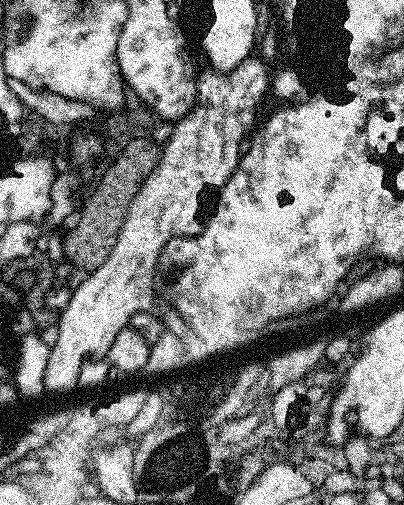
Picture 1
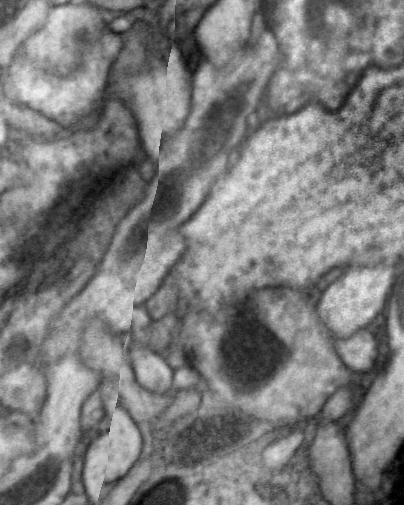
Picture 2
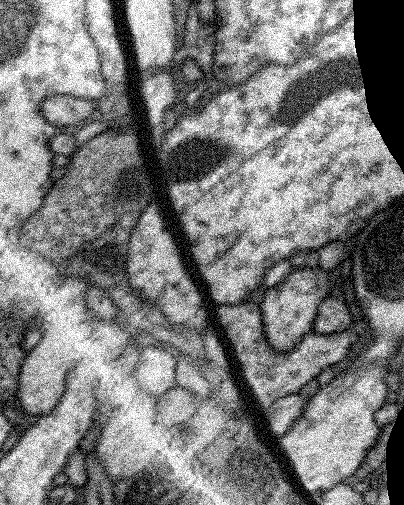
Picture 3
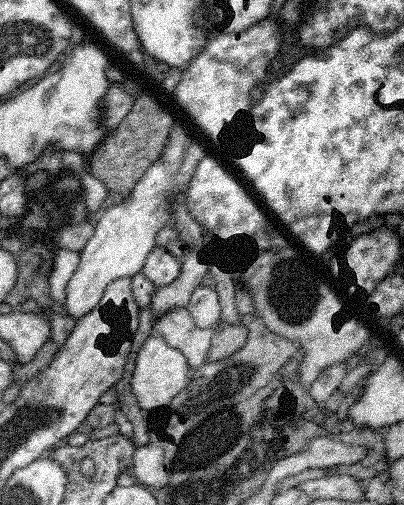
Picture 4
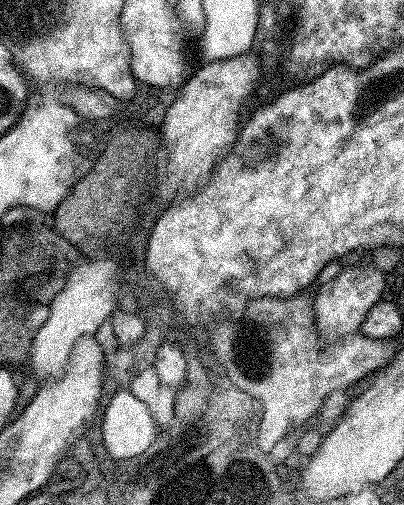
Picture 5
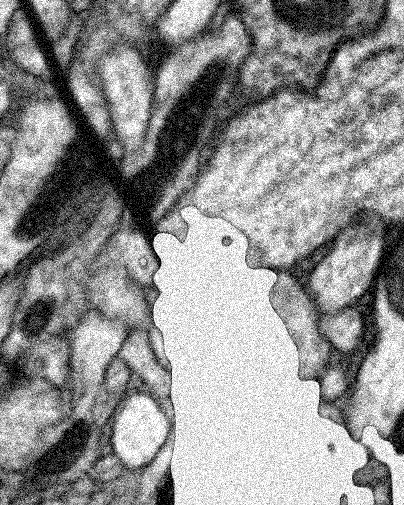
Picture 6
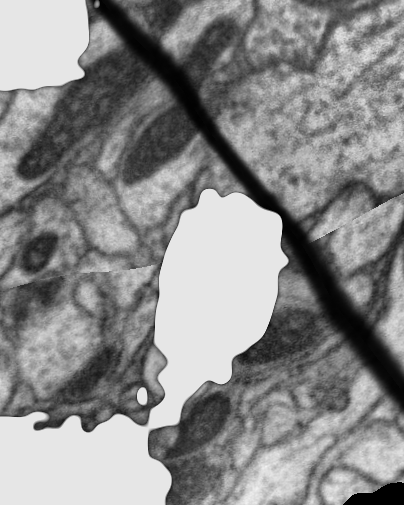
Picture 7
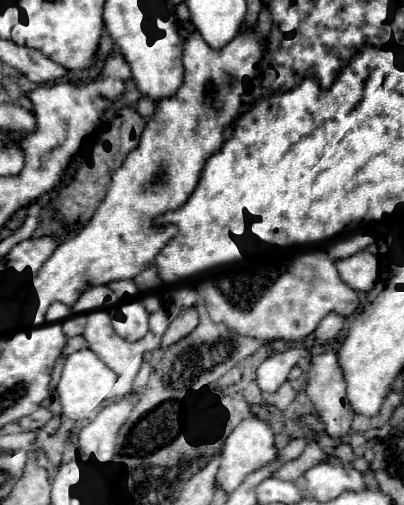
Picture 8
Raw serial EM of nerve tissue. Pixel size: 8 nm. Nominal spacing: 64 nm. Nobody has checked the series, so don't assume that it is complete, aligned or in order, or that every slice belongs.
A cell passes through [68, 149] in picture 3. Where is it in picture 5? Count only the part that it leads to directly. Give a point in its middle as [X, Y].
[81, 138]

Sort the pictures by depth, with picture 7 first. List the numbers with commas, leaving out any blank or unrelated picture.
7, 6, 2, 8, 1, 4, 5, 3

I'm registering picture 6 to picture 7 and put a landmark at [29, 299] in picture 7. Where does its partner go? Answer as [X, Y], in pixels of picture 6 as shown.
[0, 374]

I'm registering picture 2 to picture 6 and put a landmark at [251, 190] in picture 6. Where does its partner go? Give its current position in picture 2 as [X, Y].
[271, 203]

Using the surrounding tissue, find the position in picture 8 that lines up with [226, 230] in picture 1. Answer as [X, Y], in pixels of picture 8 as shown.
[205, 206]

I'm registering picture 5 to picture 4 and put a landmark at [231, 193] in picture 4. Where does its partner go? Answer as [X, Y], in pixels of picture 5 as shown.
[190, 252]

